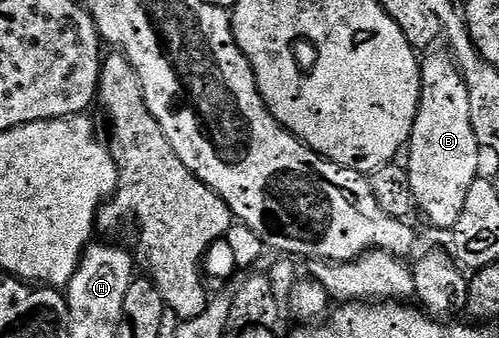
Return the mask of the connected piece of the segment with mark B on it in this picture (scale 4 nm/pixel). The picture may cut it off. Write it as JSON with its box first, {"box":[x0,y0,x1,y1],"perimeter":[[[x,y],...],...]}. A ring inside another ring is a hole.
{"box":[404,50,480,230],"perimeter":[[[438,50],[427,51],[420,60],[422,97],[405,153],[404,167],[413,203],[422,207],[423,214],[436,227],[450,230],[460,218],[460,210],[464,210],[464,198],[472,182],[479,179],[480,145],[476,130],[472,130],[472,102],[458,63],[449,51],[434,51]]]}

